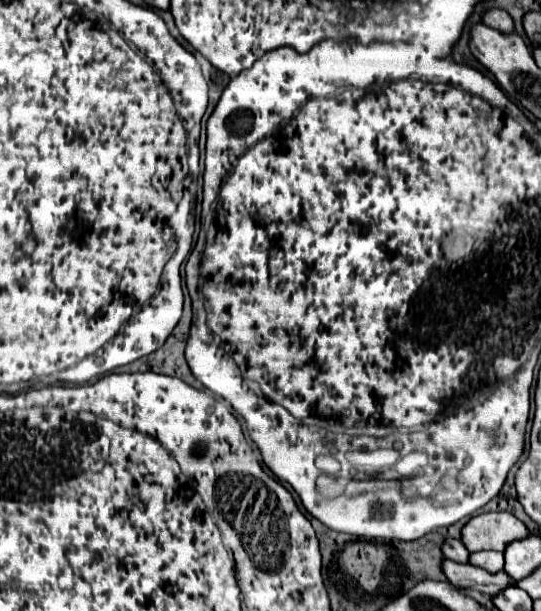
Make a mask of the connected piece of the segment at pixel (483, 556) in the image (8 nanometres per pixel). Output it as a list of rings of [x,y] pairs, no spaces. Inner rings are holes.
[[[477,551],[477,553],[471,553],[469,563],[477,565],[489,573],[497,573],[503,569],[505,559],[503,559],[503,553],[499,553],[499,551]]]

